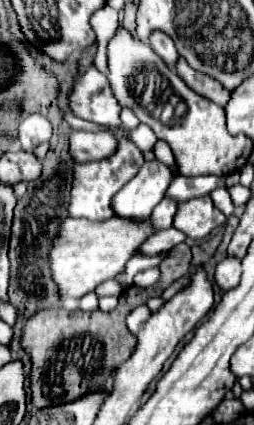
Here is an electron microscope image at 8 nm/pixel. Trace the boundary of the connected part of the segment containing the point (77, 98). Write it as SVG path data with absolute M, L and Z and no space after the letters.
M90 67L78 81L70 95L70 109L74 115L106 125L122 127L120 105L110 89L110 81L96 67Z

